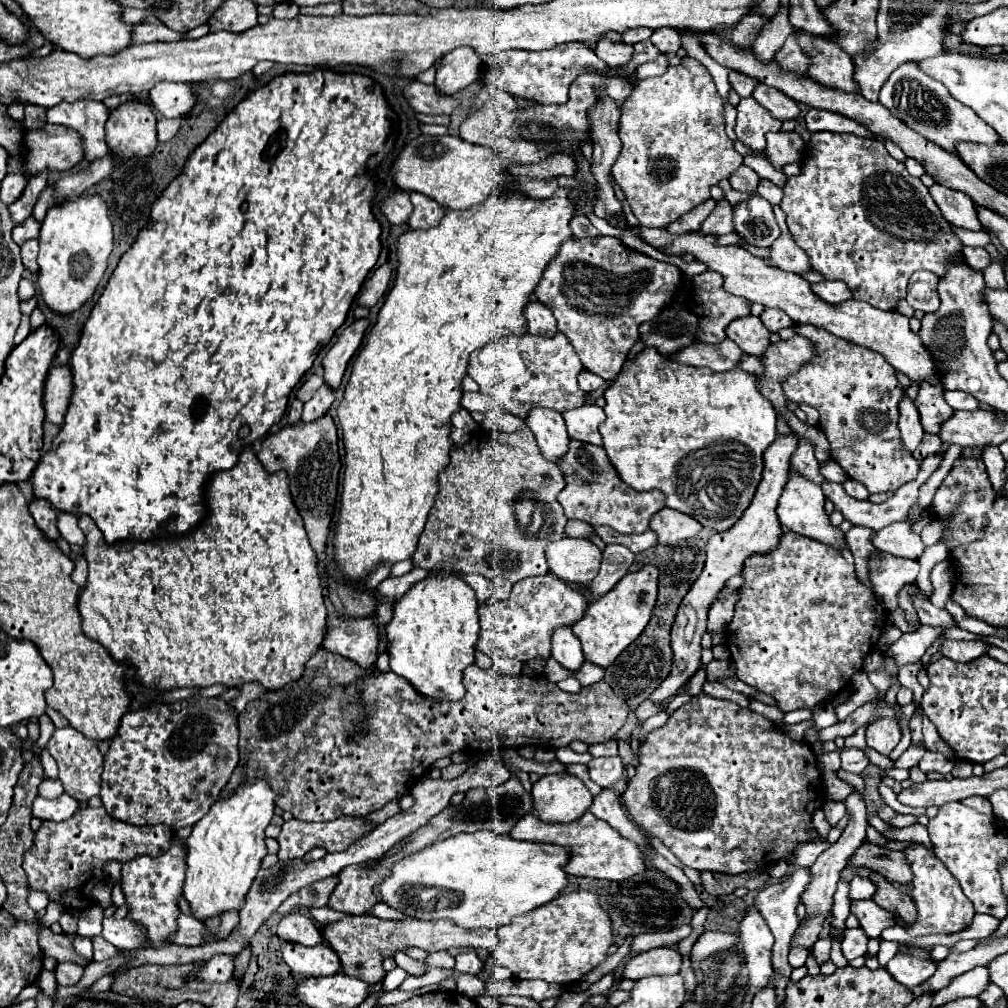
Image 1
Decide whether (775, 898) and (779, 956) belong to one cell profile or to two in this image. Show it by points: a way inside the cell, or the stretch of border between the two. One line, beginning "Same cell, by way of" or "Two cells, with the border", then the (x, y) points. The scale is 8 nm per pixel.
Same cell, by way of (789, 921)

